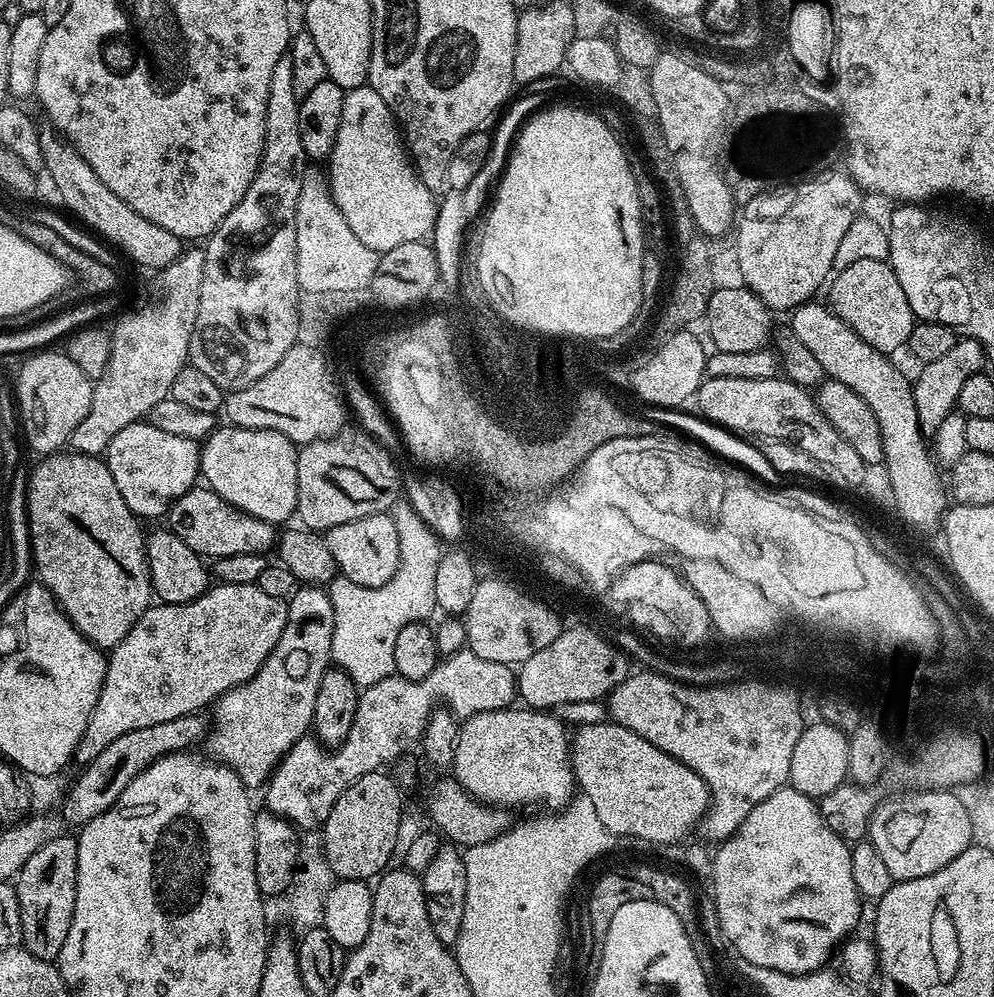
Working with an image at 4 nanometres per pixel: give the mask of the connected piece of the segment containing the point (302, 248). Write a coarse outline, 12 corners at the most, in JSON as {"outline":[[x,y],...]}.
{"outline":[[307,169],[295,210],[304,291],[369,289],[379,253],[358,241]]}

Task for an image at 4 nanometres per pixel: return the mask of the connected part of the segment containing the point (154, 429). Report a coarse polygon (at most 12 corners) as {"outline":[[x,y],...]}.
{"outline":[[147,422],[106,463],[137,518],[163,517],[200,476],[201,445]]}

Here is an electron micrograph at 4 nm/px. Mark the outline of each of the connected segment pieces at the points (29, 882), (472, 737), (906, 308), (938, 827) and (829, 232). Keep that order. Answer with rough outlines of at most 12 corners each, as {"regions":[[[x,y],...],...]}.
{"regions":[[[78,846],[34,850],[15,881],[22,947],[55,961],[70,934]],[[513,706],[460,724],[450,772],[501,810],[574,799],[570,732]],[[887,260],[831,277],[826,300],[874,350],[907,345],[914,317]],[[952,790],[877,803],[867,843],[896,882],[973,847]],[[843,171],[799,185],[773,220],[737,227],[743,283],[773,313],[834,272],[862,189]]]}

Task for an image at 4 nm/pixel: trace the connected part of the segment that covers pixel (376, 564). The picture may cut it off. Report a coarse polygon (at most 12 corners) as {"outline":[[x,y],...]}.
{"outline":[[388,512],[323,533],[339,575],[386,586],[400,565]]}

